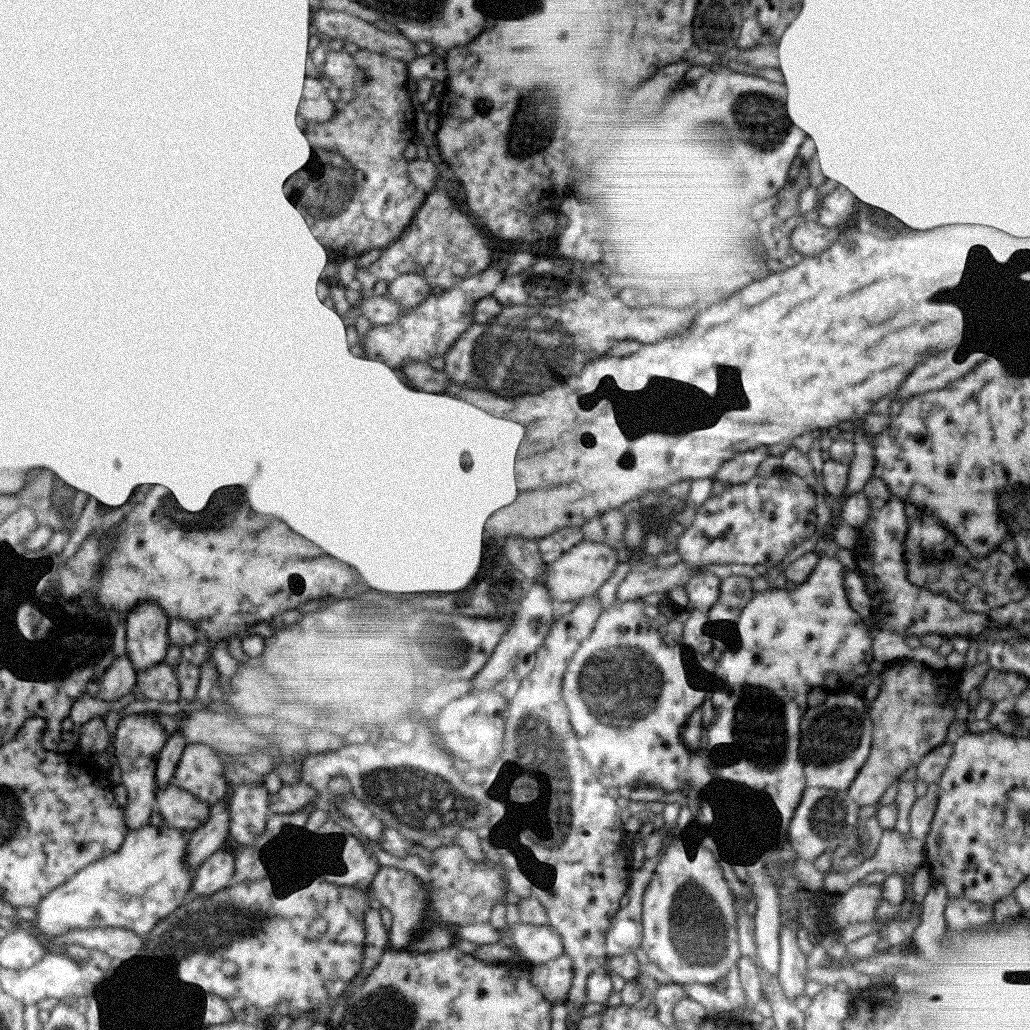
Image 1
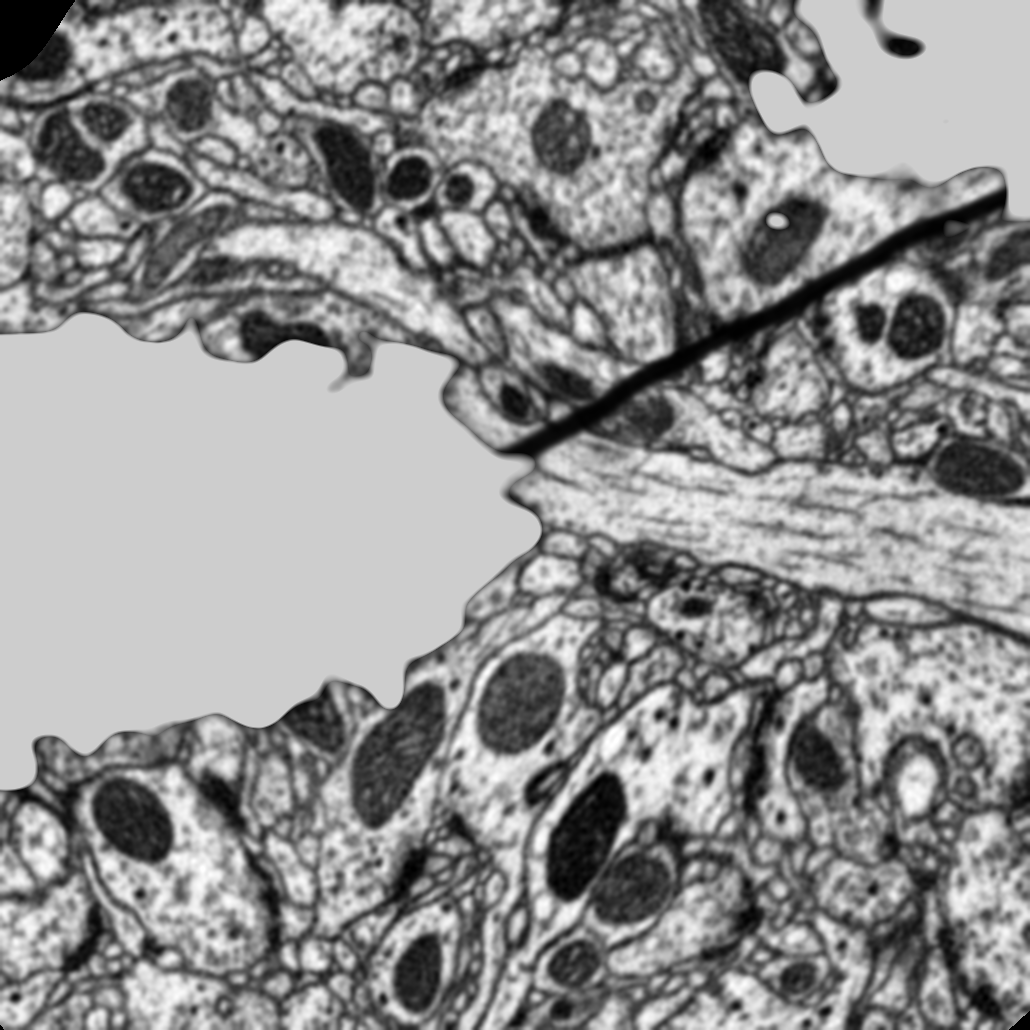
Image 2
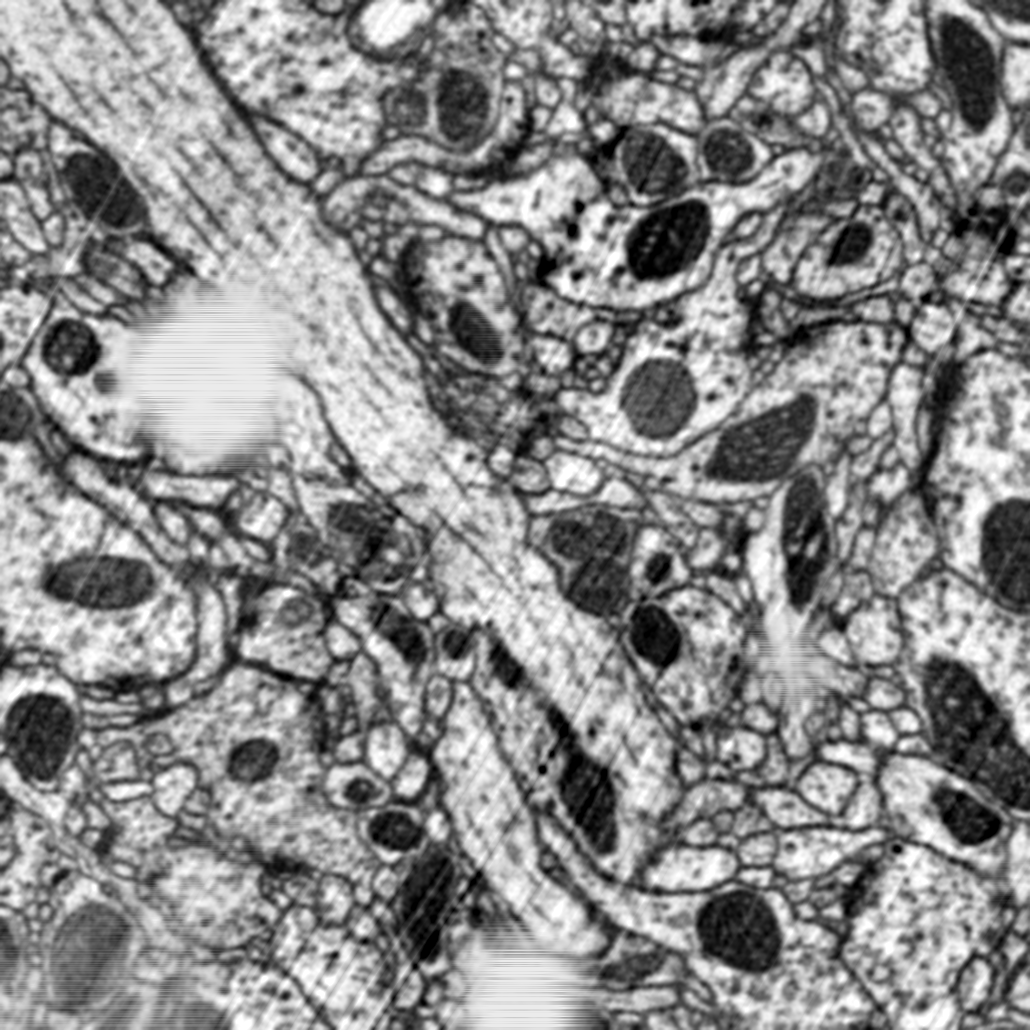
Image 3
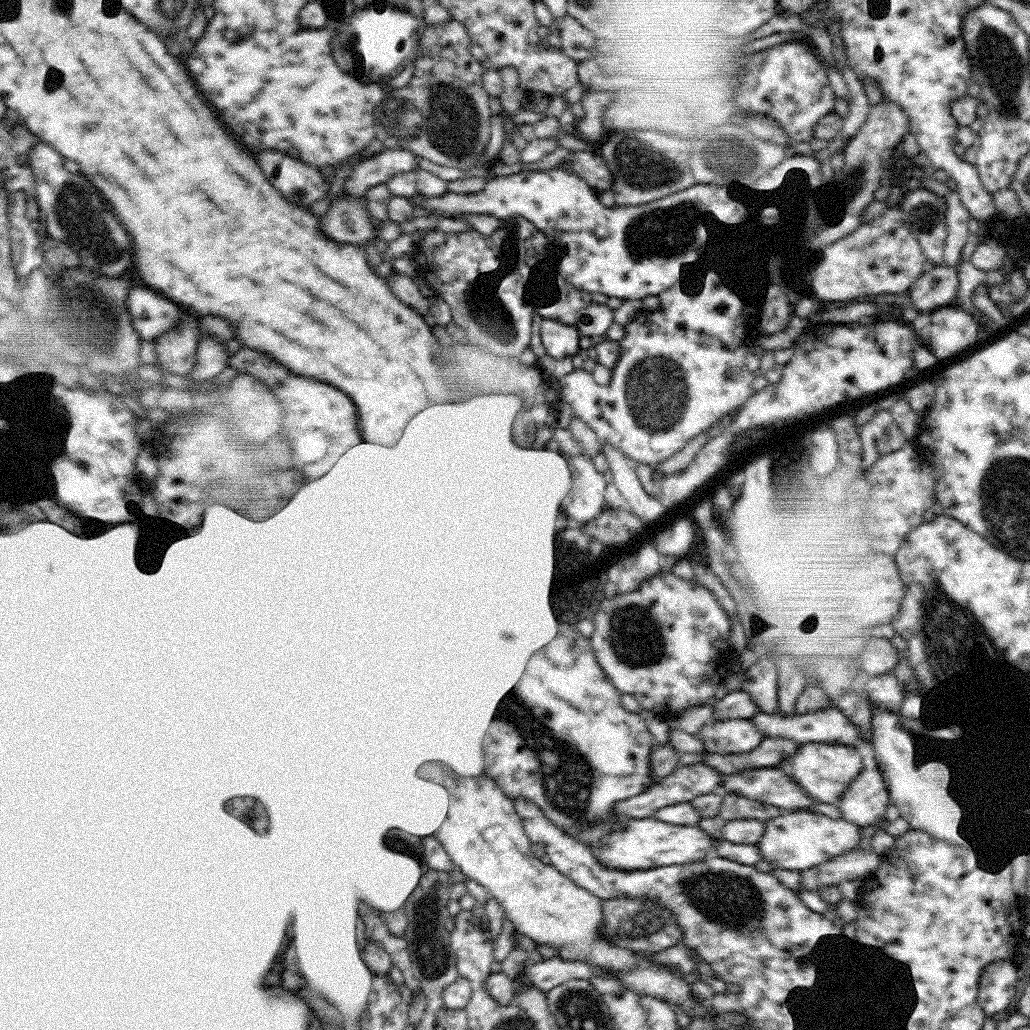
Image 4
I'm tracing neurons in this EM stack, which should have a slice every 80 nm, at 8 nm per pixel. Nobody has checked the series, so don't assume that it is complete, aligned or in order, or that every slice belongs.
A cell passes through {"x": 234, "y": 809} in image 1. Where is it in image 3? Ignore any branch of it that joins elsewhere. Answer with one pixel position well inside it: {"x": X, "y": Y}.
{"x": 878, "y": 730}

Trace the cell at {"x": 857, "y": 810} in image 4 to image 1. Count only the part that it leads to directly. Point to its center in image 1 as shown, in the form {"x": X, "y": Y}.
{"x": 182, "y": 812}

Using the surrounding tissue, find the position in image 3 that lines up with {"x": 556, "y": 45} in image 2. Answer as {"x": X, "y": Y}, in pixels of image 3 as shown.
{"x": 192, "y": 826}

